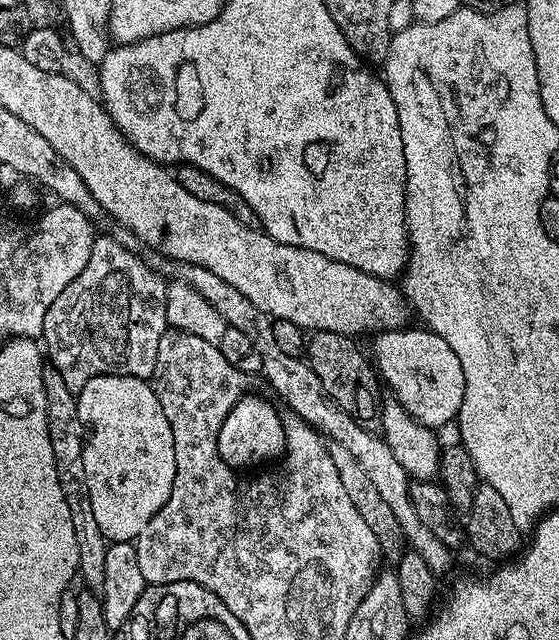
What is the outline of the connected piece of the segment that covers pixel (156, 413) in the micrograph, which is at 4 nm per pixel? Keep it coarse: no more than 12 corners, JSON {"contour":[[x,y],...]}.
{"contour":[[150,381],[77,395],[93,517],[134,542],[177,460]]}

